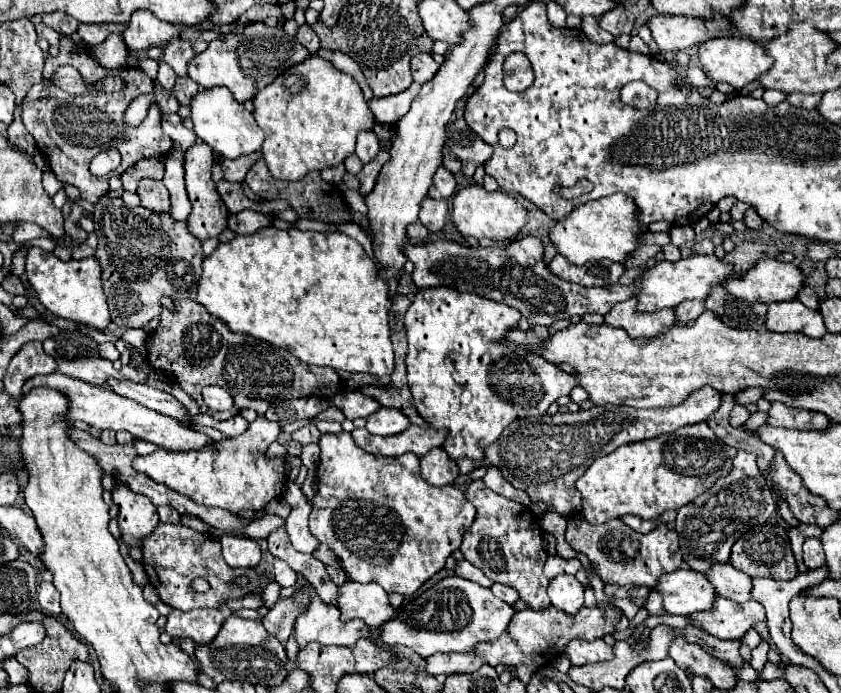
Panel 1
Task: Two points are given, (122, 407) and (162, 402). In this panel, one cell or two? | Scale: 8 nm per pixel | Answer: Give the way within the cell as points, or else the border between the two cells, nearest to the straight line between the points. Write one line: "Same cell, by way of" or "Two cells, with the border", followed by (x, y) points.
Two cells, with the border (105, 385), (108, 385), (119, 395), (124, 395), (157, 413), (172, 417), (175, 421), (180, 421), (184, 426), (189, 426)

